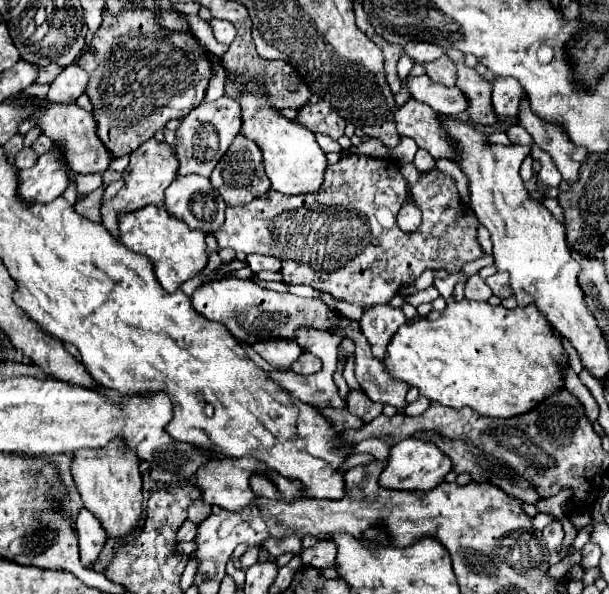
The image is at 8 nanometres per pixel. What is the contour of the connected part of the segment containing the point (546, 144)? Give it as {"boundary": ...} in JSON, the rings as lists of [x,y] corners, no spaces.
{"boundary":[[[521,98],[517,124],[523,126],[531,134],[533,142],[553,158],[555,166],[563,174],[563,180],[569,180],[569,184],[573,184],[573,180],[577,180],[577,176],[579,176],[579,166],[585,162],[587,150],[581,146],[575,146],[565,136],[565,132],[561,130],[559,124],[541,120],[529,108],[527,98]]]}

